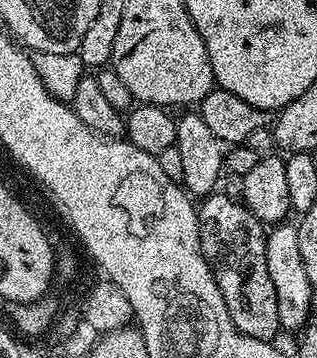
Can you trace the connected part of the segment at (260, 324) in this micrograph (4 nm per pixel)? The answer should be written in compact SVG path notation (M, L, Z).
M220 190L202 197L197 211L203 257L221 290L221 298L225 298L225 306L229 306L233 326L241 334L249 334L249 338L274 341L281 329L277 318L277 290L273 290L273 278L269 278L269 266L265 266L265 226L246 204L226 197Z

